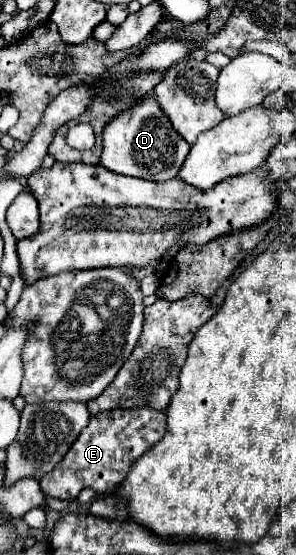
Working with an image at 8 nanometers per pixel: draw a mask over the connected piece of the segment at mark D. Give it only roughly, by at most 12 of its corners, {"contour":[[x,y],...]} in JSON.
{"contour":[[155,97],[105,127],[101,165],[169,181],[191,147]]}

